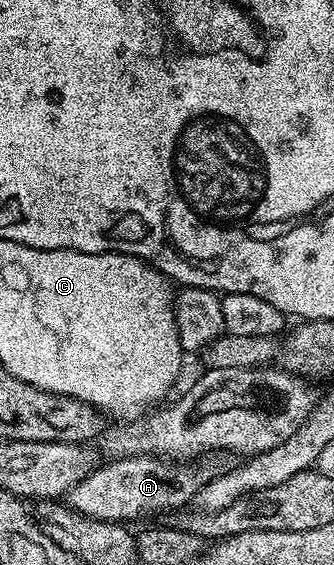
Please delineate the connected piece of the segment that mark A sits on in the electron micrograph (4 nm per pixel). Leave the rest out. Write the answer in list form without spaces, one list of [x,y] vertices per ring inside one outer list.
[[[159,455],[108,460],[108,465],[100,464],[93,468],[65,494],[66,504],[75,512],[98,521],[132,523],[150,513],[163,513],[166,509],[179,509],[187,504],[190,506],[198,492],[221,472],[220,466],[215,466],[211,459],[204,460],[207,461],[204,465],[174,465],[171,461],[174,460]]]

